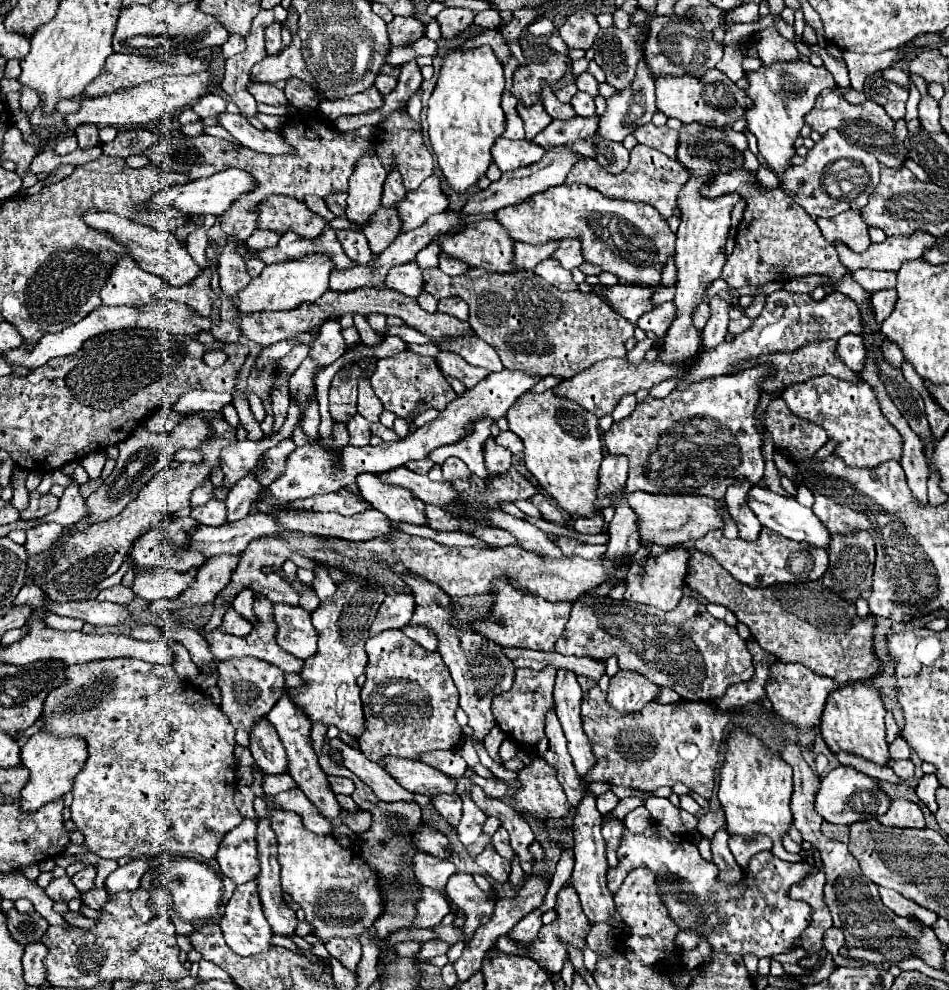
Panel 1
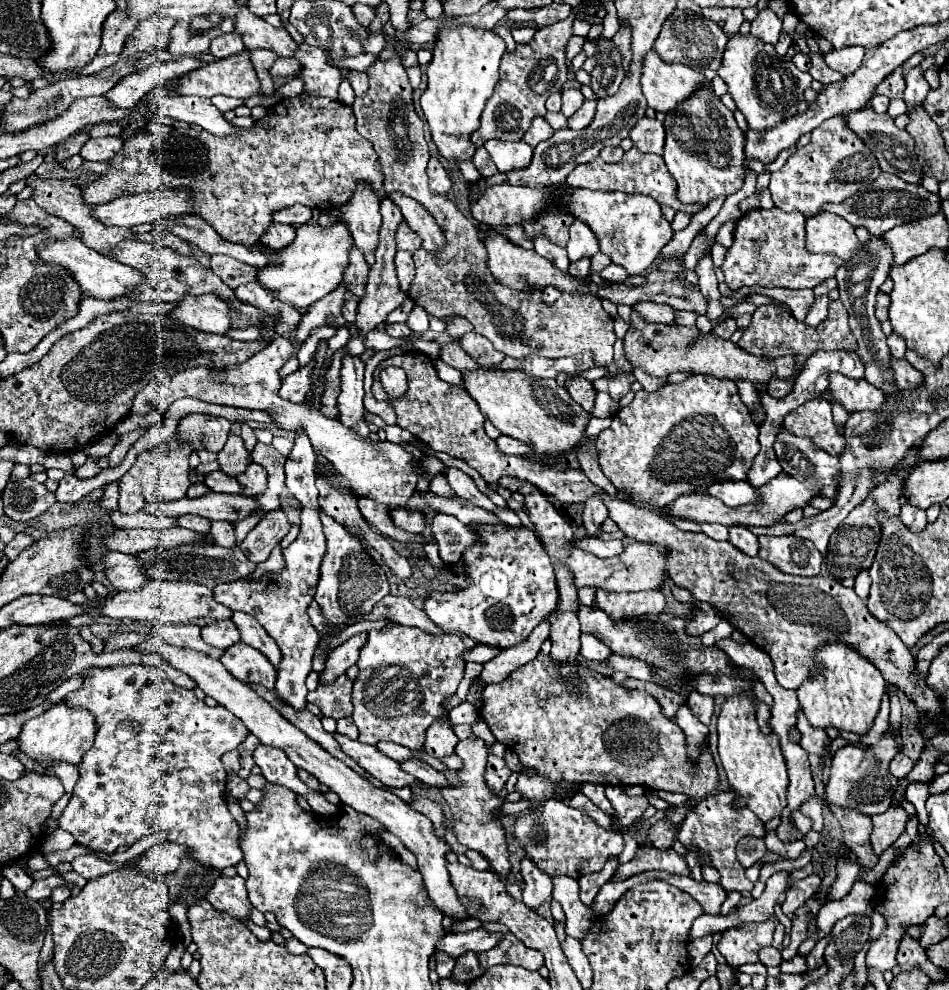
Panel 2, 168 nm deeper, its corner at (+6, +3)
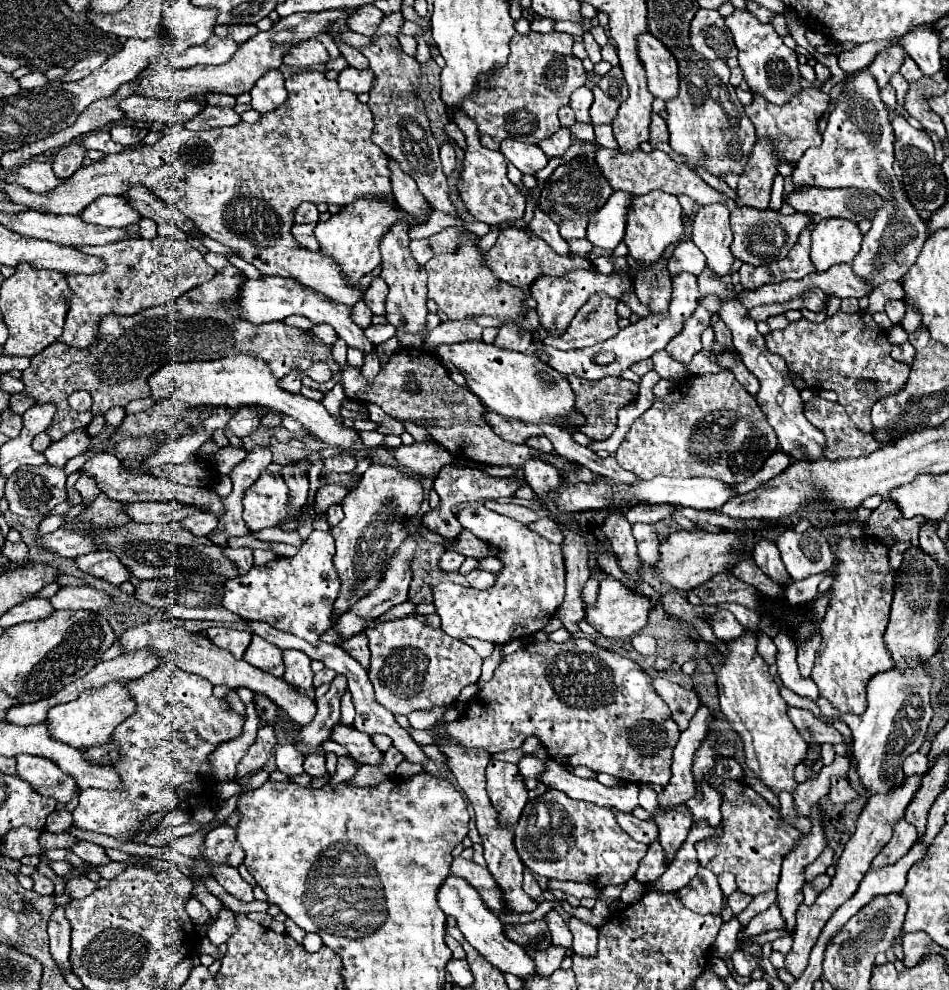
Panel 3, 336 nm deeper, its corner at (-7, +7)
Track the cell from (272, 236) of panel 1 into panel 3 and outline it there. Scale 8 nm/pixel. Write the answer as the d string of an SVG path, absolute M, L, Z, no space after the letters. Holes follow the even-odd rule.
M307 223L307 225L293 225L293 237L297 239L297 243L299 243L301 247L311 249L311 251L319 251L321 245L317 243L313 229L315 229L313 223Z

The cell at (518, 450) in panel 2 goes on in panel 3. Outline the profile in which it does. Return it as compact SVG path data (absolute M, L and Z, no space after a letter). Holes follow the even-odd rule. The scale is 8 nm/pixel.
M531 437L527 441L527 445L537 449L537 451L543 451L543 453L553 453L553 445L551 445L551 441L547 437Z

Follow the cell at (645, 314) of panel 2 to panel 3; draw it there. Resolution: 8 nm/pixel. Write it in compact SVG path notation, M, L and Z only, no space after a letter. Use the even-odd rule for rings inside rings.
M699 307L693 317L689 317L689 321L685 321L685 329L681 331L681 335L673 337L667 346L665 351L679 363L683 365L689 365L693 355L701 351L701 333L705 327L711 325L711 317L713 313L709 313L707 309Z

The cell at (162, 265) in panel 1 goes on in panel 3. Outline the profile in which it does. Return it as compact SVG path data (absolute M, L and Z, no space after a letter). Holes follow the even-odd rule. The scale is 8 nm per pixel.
M31 161L31 163L25 163L25 165L5 173L3 181L17 183L25 189L33 189L35 193L47 193L49 189L53 189L61 183L53 173L51 163L41 163L41 161Z

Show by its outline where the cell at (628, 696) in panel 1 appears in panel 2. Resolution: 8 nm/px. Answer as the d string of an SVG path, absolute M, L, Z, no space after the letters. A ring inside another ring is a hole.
M626 679L622 685L624 685L626 691L646 691L648 695L652 695L662 705L662 711L666 713L666 717L670 717L670 719L676 713L676 705L680 705L680 701L686 701L684 697L680 697L680 693L676 693L672 689L666 689L666 687L662 687L658 683L652 683L652 681Z

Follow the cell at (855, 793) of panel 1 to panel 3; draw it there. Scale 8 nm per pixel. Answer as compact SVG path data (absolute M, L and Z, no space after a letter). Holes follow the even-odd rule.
M921 661L915 667L899 669L897 665L889 671L873 675L867 683L867 701L869 707L861 715L842 714L824 698L819 697L817 705L826 717L835 717L845 721L853 735L853 755L857 761L857 773L863 781L863 787L873 793L889 793L905 779L903 759L911 753L917 753L921 747L929 721L933 717L933 707L929 701L933 679L929 675L929 663Z

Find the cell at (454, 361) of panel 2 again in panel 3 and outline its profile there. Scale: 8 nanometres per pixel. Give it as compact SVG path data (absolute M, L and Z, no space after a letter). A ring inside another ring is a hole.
M461 319L461 321L443 321L439 327L435 327L425 337L425 347L435 349L441 343L461 343L469 339L481 339L483 329L473 319Z

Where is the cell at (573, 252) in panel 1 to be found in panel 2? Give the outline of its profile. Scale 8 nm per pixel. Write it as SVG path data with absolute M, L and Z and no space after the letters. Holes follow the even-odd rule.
M574 221L570 225L570 239L566 251L570 261L578 261L582 257L592 257L594 253L600 251L600 247L594 233L588 229L588 225L584 225L582 221Z

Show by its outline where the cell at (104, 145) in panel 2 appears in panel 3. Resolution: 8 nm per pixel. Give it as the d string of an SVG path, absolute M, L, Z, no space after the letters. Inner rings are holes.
M97 131L97 133L91 133L91 135L83 137L81 145L85 149L103 151L105 155L109 155L109 153L121 153L123 151L123 145L117 145L115 141L111 141L111 135L107 131Z

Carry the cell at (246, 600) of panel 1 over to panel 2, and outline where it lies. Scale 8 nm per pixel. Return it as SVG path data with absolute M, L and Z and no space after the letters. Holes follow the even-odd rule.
M234 611L232 613L232 621L240 629L242 641L248 643L250 647L256 647L258 651L262 651L270 659L270 663L274 667L278 667L278 663L280 663L280 649L276 647L272 637L268 637L268 633L262 629L262 625L256 623L256 617L252 617L252 615L244 613L244 611Z

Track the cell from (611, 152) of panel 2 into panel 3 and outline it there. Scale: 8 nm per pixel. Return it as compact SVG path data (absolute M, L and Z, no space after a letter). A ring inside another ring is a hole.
M595 125L595 143L601 145L601 147L607 147L607 149L617 149L617 141L613 137L613 131L611 131L611 125Z

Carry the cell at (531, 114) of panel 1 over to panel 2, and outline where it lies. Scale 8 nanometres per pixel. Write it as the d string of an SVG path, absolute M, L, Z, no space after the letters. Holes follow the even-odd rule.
M534 117L534 119L532 119L532 125L530 125L530 129L524 133L522 141L526 141L526 143L532 145L532 147L536 147L540 141L548 139L552 133L554 133L554 129L550 127L550 123L548 123L544 117Z

